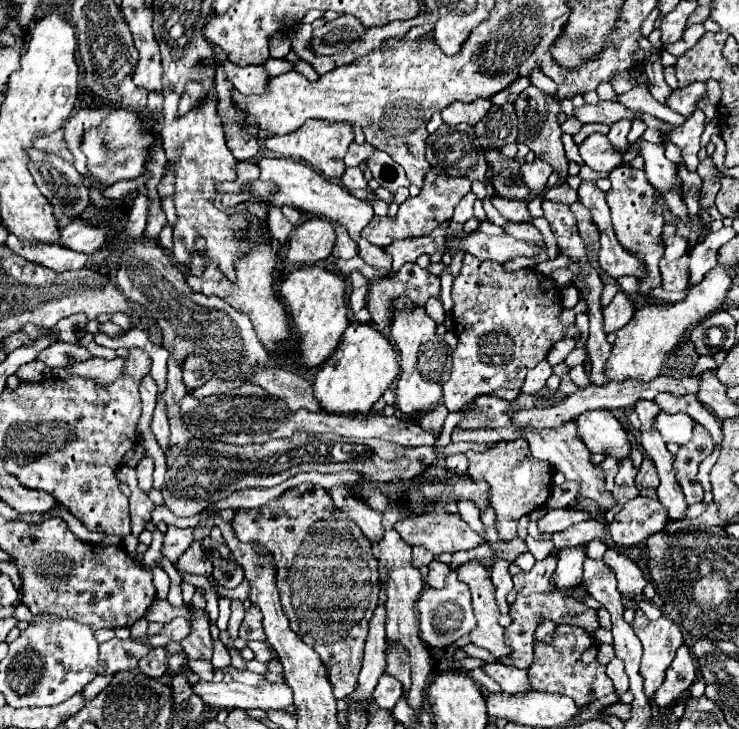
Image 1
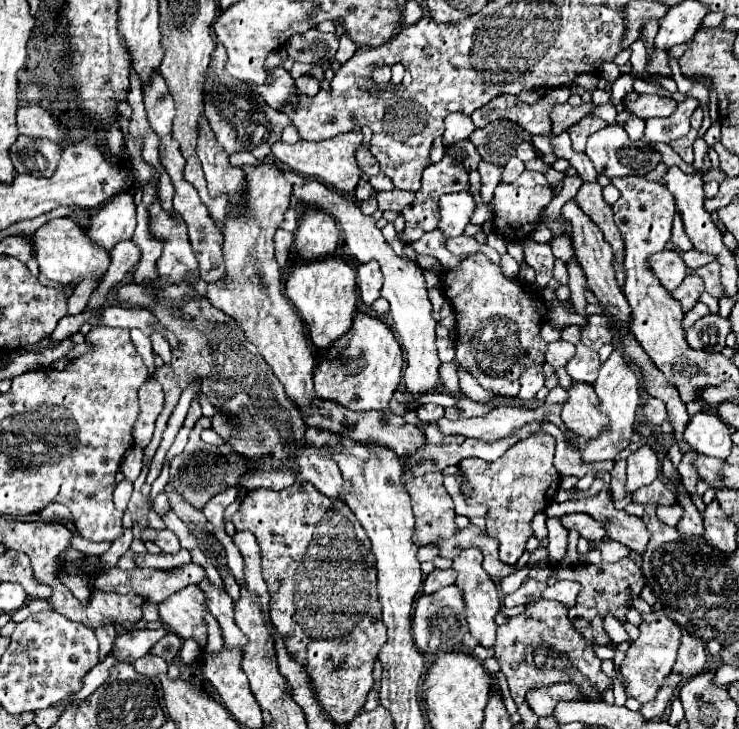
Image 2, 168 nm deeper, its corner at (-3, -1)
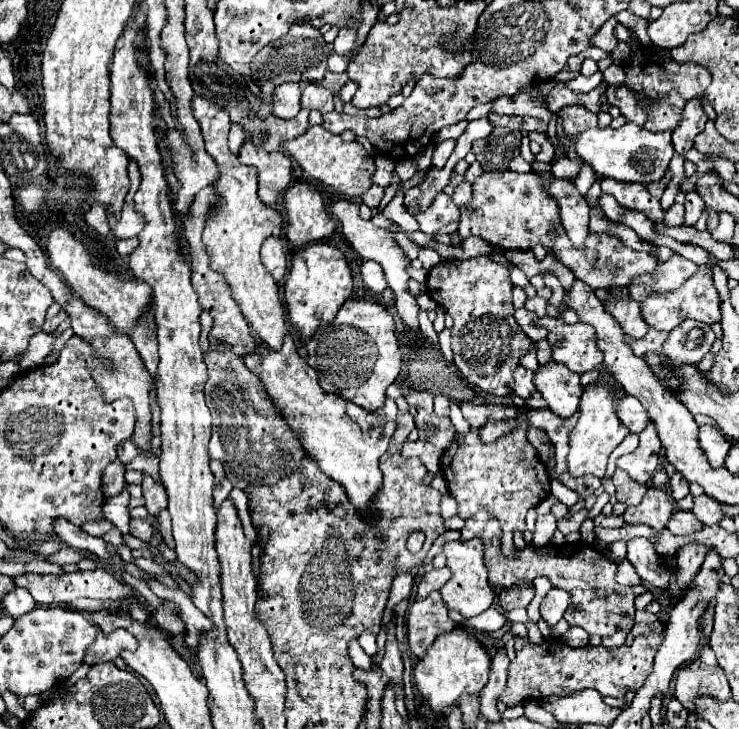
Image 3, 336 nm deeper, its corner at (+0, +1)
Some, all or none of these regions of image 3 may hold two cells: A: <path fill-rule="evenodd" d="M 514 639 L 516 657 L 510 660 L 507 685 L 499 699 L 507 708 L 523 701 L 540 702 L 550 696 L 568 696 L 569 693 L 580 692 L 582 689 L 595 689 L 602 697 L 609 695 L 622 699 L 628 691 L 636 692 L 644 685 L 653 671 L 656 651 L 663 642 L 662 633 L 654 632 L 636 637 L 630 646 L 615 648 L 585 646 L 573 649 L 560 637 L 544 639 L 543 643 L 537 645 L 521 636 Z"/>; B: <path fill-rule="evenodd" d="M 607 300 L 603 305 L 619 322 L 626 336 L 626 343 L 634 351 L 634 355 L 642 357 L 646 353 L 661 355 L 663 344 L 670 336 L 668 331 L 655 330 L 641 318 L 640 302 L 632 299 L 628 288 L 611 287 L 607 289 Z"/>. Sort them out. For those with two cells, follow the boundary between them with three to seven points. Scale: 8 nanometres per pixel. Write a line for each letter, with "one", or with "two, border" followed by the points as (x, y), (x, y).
A: one
B: two, border (649, 327), (645, 335), (638, 339), (627, 336)

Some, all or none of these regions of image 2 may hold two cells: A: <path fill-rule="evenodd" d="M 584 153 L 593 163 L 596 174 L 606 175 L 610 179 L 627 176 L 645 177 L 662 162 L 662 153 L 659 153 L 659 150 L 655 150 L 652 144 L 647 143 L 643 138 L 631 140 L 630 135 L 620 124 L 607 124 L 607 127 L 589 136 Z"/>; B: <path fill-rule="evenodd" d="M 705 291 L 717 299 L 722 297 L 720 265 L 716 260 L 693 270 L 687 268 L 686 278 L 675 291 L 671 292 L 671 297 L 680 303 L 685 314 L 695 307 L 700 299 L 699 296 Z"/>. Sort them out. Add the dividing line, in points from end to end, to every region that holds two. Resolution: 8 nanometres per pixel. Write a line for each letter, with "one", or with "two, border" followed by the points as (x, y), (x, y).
A: one
B: two, border (686, 276), (697, 275), (703, 282), (706, 290)

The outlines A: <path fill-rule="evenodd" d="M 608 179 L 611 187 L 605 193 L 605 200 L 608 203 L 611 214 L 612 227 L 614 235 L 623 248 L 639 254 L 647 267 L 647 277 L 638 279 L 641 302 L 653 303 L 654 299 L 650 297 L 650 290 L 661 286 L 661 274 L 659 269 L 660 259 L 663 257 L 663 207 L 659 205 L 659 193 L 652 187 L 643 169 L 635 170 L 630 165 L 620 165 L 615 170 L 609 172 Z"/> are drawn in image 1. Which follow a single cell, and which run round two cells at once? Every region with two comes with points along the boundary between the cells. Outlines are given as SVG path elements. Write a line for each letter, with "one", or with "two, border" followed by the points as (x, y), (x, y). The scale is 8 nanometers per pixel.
A: one

